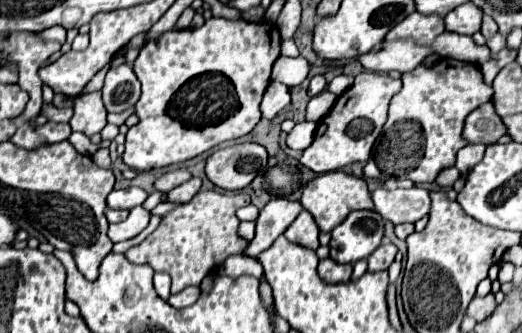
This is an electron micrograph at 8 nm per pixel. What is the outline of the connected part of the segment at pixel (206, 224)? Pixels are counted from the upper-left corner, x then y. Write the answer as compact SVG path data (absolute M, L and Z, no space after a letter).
M198 192L190 202L168 212L144 242L126 252L126 258L134 264L150 264L156 272L170 274L172 294L184 286L200 286L210 270L218 268L228 256L242 254L248 248L248 240L238 236L240 220L236 216L236 210L246 204L250 204L248 194Z

